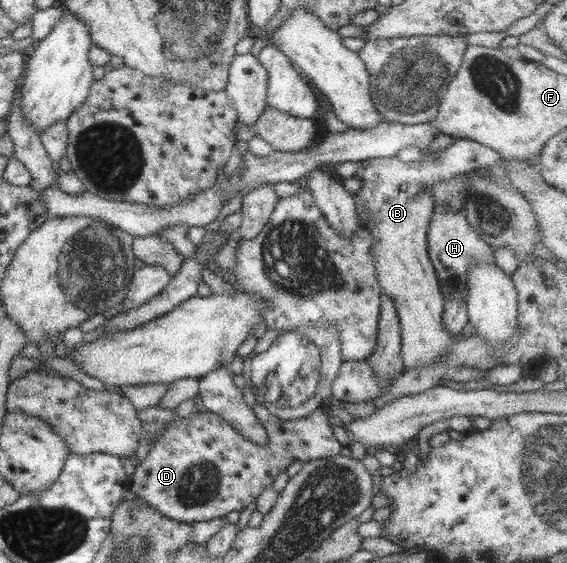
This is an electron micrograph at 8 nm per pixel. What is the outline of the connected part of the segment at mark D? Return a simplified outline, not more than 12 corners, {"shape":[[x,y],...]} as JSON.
{"shape":[[320,408],[169,421],[129,489],[167,519],[225,517],[291,462],[343,448]]}

